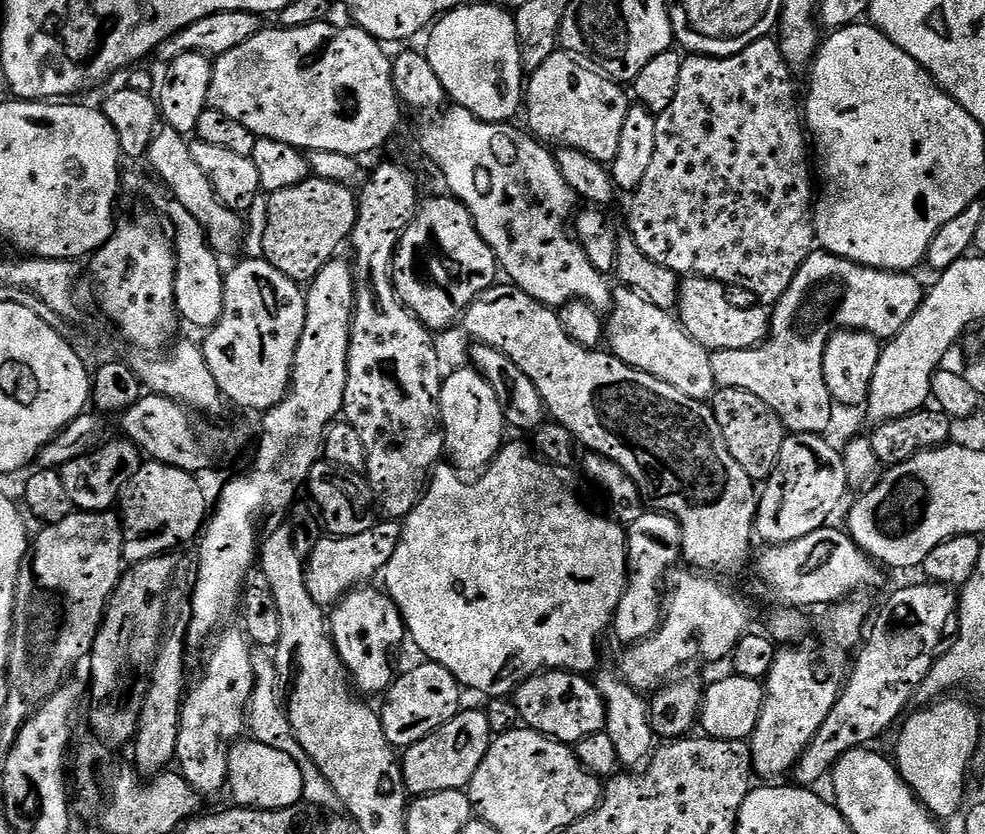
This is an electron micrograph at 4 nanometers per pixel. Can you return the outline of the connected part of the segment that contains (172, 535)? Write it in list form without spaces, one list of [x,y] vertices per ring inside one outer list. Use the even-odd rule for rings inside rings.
[[[154,459],[141,463],[140,468],[120,488],[118,515],[124,529],[124,563],[131,566],[138,562],[146,562],[155,556],[171,553],[172,548],[184,544],[187,540],[195,541],[201,535],[210,512],[210,500],[204,497],[200,484],[193,473],[182,470],[178,466],[163,464]]]

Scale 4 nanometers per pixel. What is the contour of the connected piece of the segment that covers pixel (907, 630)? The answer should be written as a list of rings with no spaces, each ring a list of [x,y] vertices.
[[[923,583],[898,589],[885,602],[884,609],[877,616],[875,613],[874,623],[859,649],[860,657],[858,652],[834,710],[826,714],[822,730],[814,734],[810,746],[796,763],[797,785],[816,786],[823,776],[825,779],[831,773],[842,754],[875,745],[875,740],[905,715],[904,707],[917,699],[922,682],[941,651],[940,639],[948,628],[948,619],[951,616],[953,619],[958,608],[957,593],[949,585]]]

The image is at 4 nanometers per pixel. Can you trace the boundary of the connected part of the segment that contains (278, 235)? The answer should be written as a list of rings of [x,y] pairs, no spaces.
[[[309,178],[294,186],[271,193],[268,199],[263,259],[282,270],[286,278],[304,286],[313,280],[330,261],[337,259],[340,247],[345,247],[356,225],[355,191],[351,192],[336,180]]]

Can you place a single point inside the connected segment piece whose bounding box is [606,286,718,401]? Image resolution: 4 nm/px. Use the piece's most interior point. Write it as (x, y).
(649, 338)

